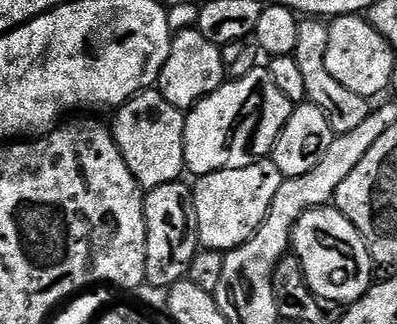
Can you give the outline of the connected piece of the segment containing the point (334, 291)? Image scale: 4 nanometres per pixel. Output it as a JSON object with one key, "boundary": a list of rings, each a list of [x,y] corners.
{"boundary":[[[319,208],[304,212],[304,216],[300,216],[300,220],[294,225],[292,252],[302,265],[306,283],[323,303],[358,302],[370,291],[370,277],[376,273],[376,267],[370,260],[370,253],[360,232],[356,232],[356,228],[339,210]]]}

